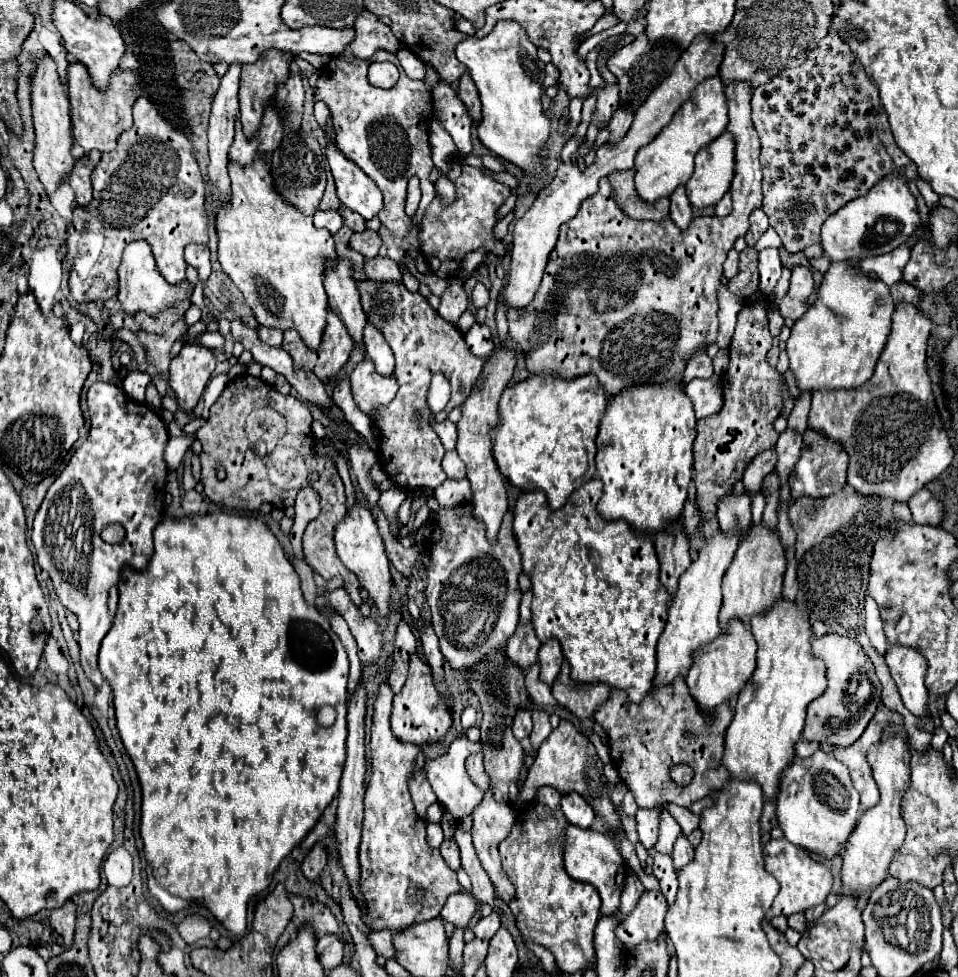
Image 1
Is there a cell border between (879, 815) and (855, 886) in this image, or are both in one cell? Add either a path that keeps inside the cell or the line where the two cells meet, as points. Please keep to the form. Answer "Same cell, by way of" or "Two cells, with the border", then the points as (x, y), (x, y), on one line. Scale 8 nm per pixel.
Same cell, by way of (859, 857), (852, 877)

